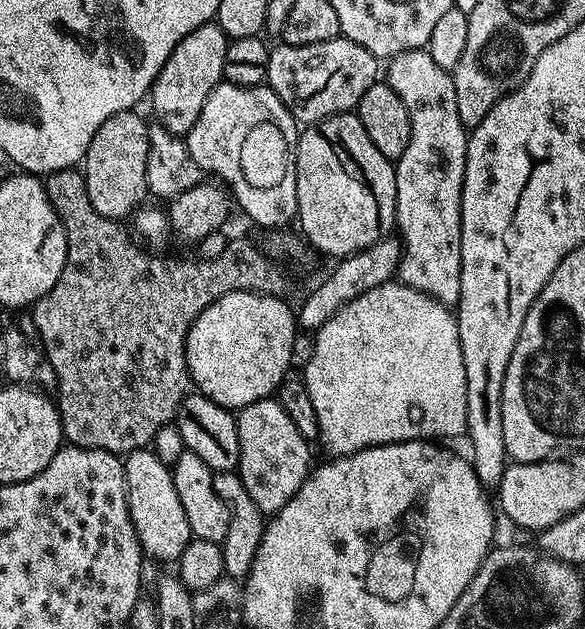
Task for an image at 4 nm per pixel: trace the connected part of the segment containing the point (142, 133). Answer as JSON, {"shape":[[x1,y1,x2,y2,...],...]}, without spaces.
{"shape":[[137,111,116,113,95,131,95,139,85,152,83,176,91,207,99,215,114,219,125,219,129,212,142,208,141,200,149,193,147,181,147,163,149,153,150,126,145,125]]}

